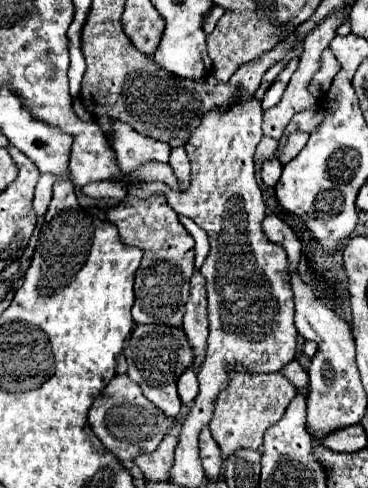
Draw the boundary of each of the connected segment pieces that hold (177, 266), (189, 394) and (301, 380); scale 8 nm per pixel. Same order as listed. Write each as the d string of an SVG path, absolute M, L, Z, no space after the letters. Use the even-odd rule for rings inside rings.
M127 196L117 208L107 212L107 218L119 228L121 242L143 250L141 266L135 272L135 304L133 320L137 324L169 324L181 326L185 302L189 298L189 280L193 274L193 238L179 222L165 196L151 196L147 200Z
M189 368L181 378L179 378L179 396L183 404L189 404L195 400L197 392L199 392L199 384L197 384L197 376L193 372L193 368Z
M297 360L290 362L280 373L289 378L295 388L305 388L305 384L309 381L308 373L304 371Z

